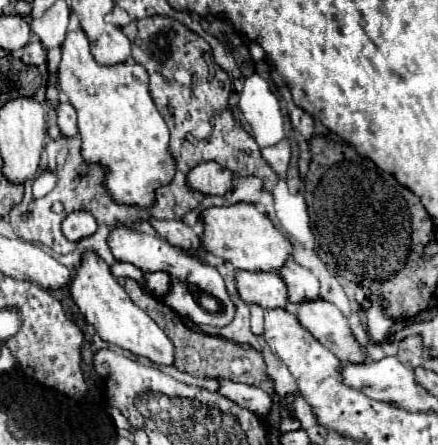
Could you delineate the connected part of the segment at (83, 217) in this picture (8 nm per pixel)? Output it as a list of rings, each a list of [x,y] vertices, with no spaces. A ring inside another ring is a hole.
[[[72,212],[62,222],[62,232],[70,242],[78,242],[80,238],[86,238],[94,234],[98,228],[96,218],[90,212]]]

